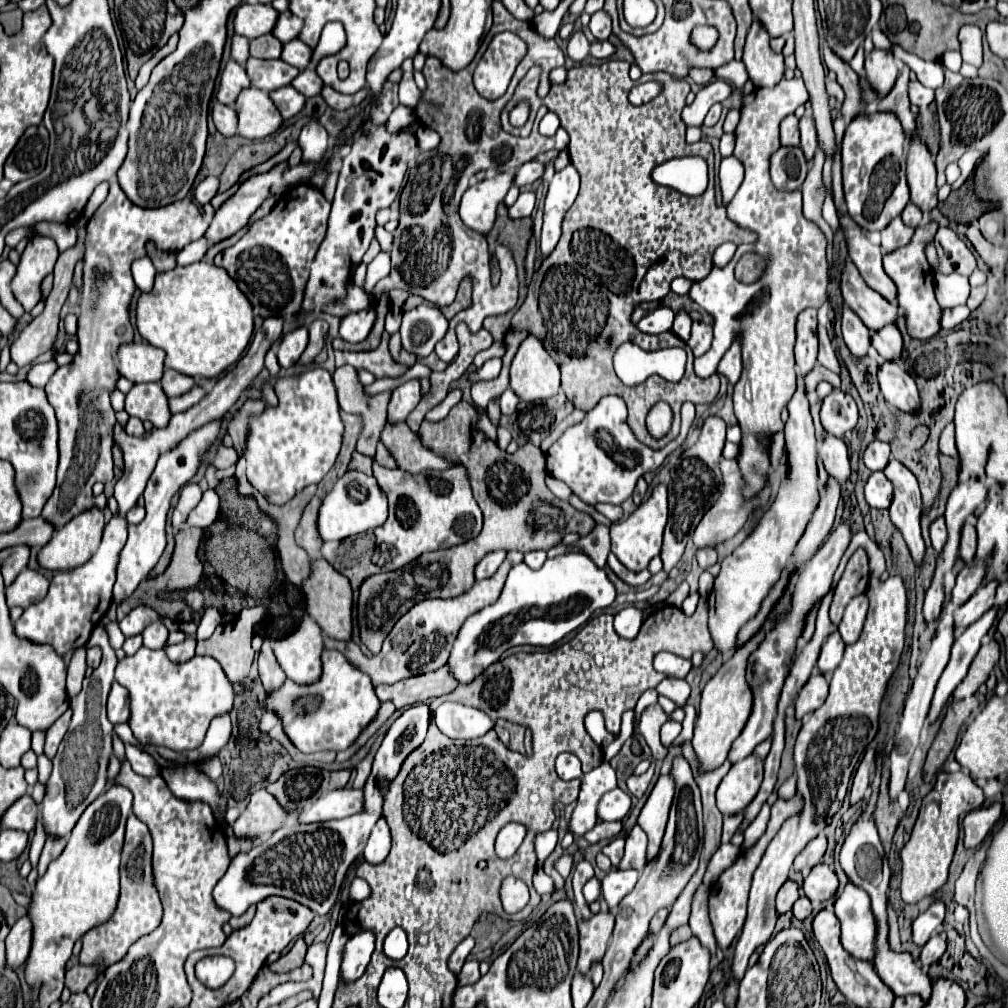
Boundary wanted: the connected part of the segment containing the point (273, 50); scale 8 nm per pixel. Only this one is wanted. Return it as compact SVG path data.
M264 34L262 38L250 40L250 54L254 58L278 58L282 42L274 40L272 34Z

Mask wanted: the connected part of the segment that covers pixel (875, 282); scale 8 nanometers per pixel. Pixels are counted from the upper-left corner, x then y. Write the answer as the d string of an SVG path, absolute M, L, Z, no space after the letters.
M854 238L850 242L848 248L850 260L856 264L856 268L860 270L860 276L864 278L864 282L876 290L880 296L884 296L888 302L894 302L894 282L886 276L884 268L882 268L882 254L880 254L880 246L872 244L868 238Z

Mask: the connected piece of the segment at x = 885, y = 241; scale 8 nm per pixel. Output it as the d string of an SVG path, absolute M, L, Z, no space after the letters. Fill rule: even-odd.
M900 218L892 220L884 230L882 230L882 252L890 254L902 246L906 246L910 242L914 234L914 228L906 228L906 224L902 224Z

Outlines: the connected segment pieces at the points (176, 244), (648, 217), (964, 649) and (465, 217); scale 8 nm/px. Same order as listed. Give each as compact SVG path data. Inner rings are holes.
M110 180L110 190L100 208L86 224L84 240L84 286L78 312L78 344L80 352L72 364L60 366L46 384L46 396L56 410L60 426L60 464L58 484L42 510L42 518L60 530L78 512L92 508L92 486L96 482L112 480L112 440L110 428L116 424L114 410L110 406L110 392L118 378L114 368L114 352L118 344L132 342L134 328L128 318L128 306L136 284L132 280L130 264L136 258L146 256L144 244L154 240L160 250L182 250L186 244L204 236L208 222L194 200L184 198L164 208L140 208L132 204L118 182Z
M610 60L600 66L574 66L568 70L568 78L564 84L552 84L548 96L545 98L537 97L538 76L540 68L532 68L522 82L516 88L516 94L512 102L506 104L506 110L502 110L502 128L514 136L528 136L534 116L540 106L548 107L548 110L556 112L560 118L562 128L570 134L570 162L580 174L580 194L576 202L570 206L570 210L564 214L562 220L562 236L552 250L552 254L544 260L542 270L542 284L538 288L538 298L536 304L526 304L532 308L522 308L514 314L512 318L512 328L526 328L530 334L538 336L544 348L550 352L550 356L556 360L556 364L562 370L562 390L564 394L572 400L572 404L584 412L594 408L598 400L606 394L618 394L626 400L628 404L628 424L632 432L642 440L646 446L658 450L662 448L672 436L678 434L680 428L680 406L684 402L694 402L694 404L710 404L720 388L720 376L712 374L710 378L698 378L692 368L692 350L688 348L686 342L682 342L678 336L660 336L660 338L644 338L640 332L634 332L634 324L630 322L632 310L642 302L642 300L662 300L670 292L670 282L676 276L684 276L688 280L704 280L710 270L712 270L712 252L716 246L724 242L734 242L736 245L744 242L756 242L757 234L750 230L742 230L736 224L730 224L726 220L726 210L720 208L714 200L714 152L708 142L696 142L696 144L686 144L684 132L686 124L682 122L682 108L684 100L690 92L690 84L684 78L676 78L668 72L654 72L654 74L642 74L638 82L648 82L648 80L660 80L664 84L664 90L660 96L650 100L644 106L632 106L628 102L628 92L632 86L638 82L632 82L628 76L628 62L622 60ZM528 100L530 104L530 116L524 126L512 126L508 122L510 112L518 102ZM682 156L702 156L708 162L708 172L710 172L710 184L702 196L684 196L672 188L658 186L652 182L652 170L666 162L668 158L682 158ZM624 342L634 342L644 350L660 350L660 348L670 348L670 346L680 346L688 354L688 366L686 374L682 376L680 382L668 382L664 378L646 378L638 386L624 386L612 368L612 356L616 348ZM656 402L668 402L674 420L670 428L668 438L652 438L648 428L646 428L646 416L650 408Z
M994 606L988 612L984 612L974 624L970 624L966 630L962 630L962 634L956 638L956 642L952 646L952 658L950 658L942 678L938 680L938 686L934 692L934 700L932 700L930 714L928 714L928 724L932 724L938 718L948 696L954 692L954 688L966 676L966 672L980 648L980 638L990 630L996 614L998 614L998 608Z
M500 172L492 178L484 178L482 182L470 186L460 202L460 218L462 222L480 232L490 232L494 220L496 220L496 206L504 200L510 184L512 172Z

